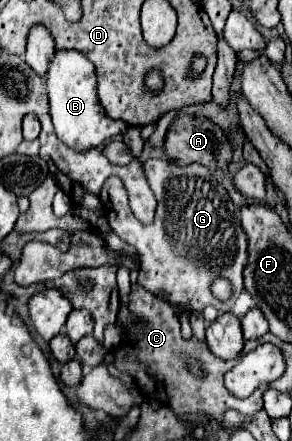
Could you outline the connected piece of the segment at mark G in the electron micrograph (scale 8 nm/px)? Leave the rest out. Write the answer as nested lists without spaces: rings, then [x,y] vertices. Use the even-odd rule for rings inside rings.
[[[154,158],[144,162],[146,178],[158,198],[156,218],[152,224],[140,224],[130,210],[124,184],[112,177],[102,186],[100,202],[114,232],[140,254],[138,282],[152,294],[168,292],[172,304],[188,304],[192,312],[202,312],[204,306],[216,304],[220,312],[230,312],[240,290],[244,288],[242,270],[246,266],[248,238],[238,220],[238,208],[216,176],[202,164],[180,168],[170,160]],[[226,278],[232,284],[232,296],[220,302],[212,296],[212,280]]]

